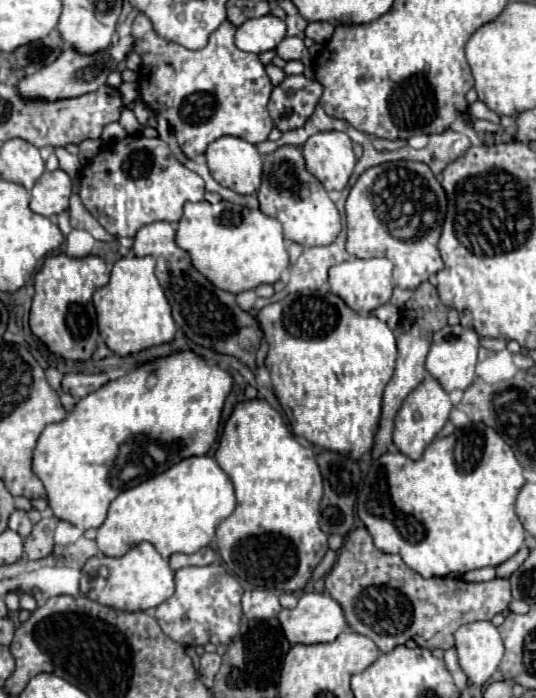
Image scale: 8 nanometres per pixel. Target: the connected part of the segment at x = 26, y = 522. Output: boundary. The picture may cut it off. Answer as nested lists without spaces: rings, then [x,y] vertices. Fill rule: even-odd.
[[[24,510],[12,512],[8,526],[10,526],[10,530],[18,532],[22,538],[26,538],[32,532],[32,522],[30,522],[30,518],[28,518],[28,514]]]

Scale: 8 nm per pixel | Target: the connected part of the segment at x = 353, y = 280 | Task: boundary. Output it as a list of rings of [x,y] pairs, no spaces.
[[[350,258],[346,262],[340,262],[338,266],[330,268],[330,288],[334,294],[338,294],[354,312],[368,314],[376,310],[378,306],[386,304],[392,296],[394,282],[392,282],[392,262],[388,258]]]

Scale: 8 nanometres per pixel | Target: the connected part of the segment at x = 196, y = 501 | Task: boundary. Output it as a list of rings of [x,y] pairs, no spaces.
[[[190,456],[166,472],[118,494],[108,508],[108,518],[98,528],[98,548],[106,556],[122,556],[140,542],[150,542],[162,558],[176,552],[194,554],[208,546],[216,526],[236,506],[228,474],[210,456]]]

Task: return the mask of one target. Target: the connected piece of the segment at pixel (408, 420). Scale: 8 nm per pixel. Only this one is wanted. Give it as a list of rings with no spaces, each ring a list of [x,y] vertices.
[[[426,376],[424,382],[414,392],[408,394],[402,408],[396,414],[396,420],[394,420],[394,444],[396,444],[398,452],[406,454],[408,458],[418,460],[422,456],[422,450],[426,450],[426,446],[438,436],[438,432],[448,422],[450,410],[452,410],[452,404],[450,404],[448,394],[442,390],[442,386],[432,376]]]

